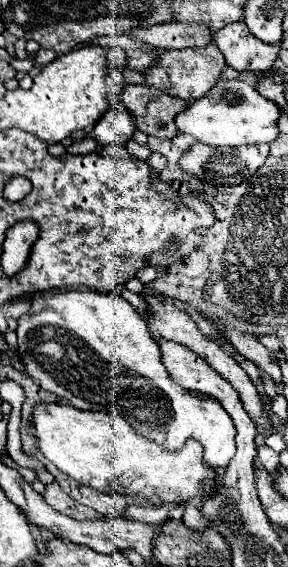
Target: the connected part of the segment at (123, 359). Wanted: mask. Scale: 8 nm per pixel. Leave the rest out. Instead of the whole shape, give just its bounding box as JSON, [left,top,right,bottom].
[18,289,236,469]

